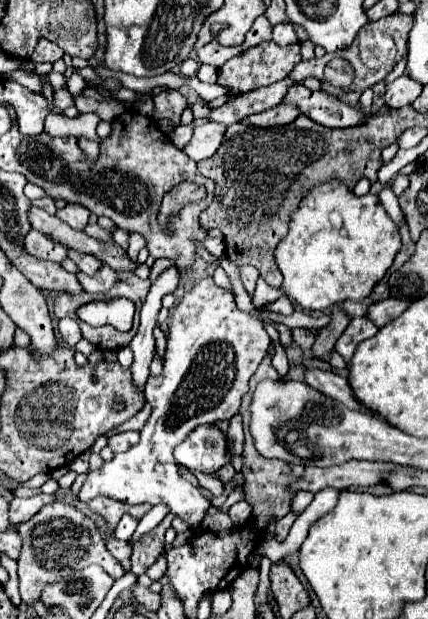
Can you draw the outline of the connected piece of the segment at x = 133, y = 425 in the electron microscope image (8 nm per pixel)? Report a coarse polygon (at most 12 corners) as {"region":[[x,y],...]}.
{"region":[[146,403],[134,417],[105,435],[140,431],[149,419],[151,406]]}

